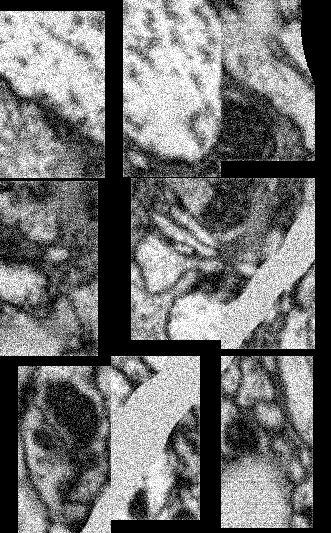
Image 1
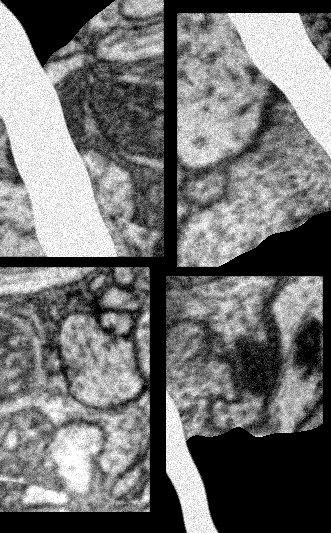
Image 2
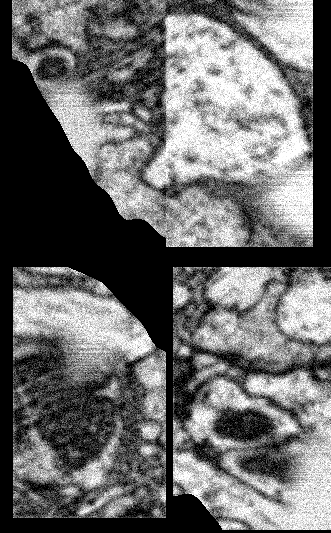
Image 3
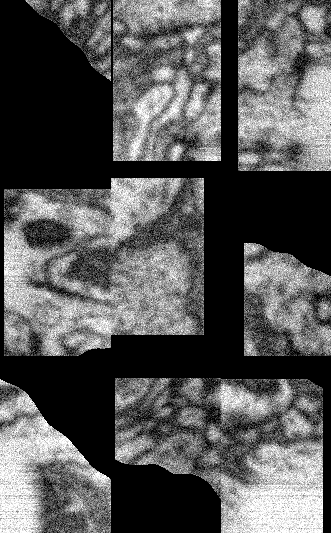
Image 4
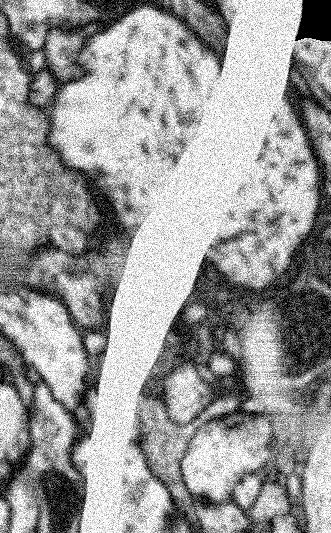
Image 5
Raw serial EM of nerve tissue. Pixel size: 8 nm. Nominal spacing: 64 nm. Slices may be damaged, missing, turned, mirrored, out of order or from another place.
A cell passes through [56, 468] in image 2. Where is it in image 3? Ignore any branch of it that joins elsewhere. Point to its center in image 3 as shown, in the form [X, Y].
[244, 284]

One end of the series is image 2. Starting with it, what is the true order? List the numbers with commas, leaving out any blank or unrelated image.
2, 5, 1, 3, 4

